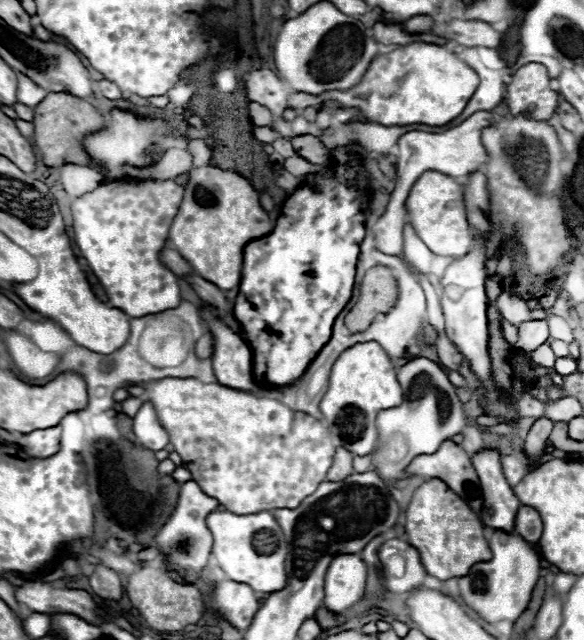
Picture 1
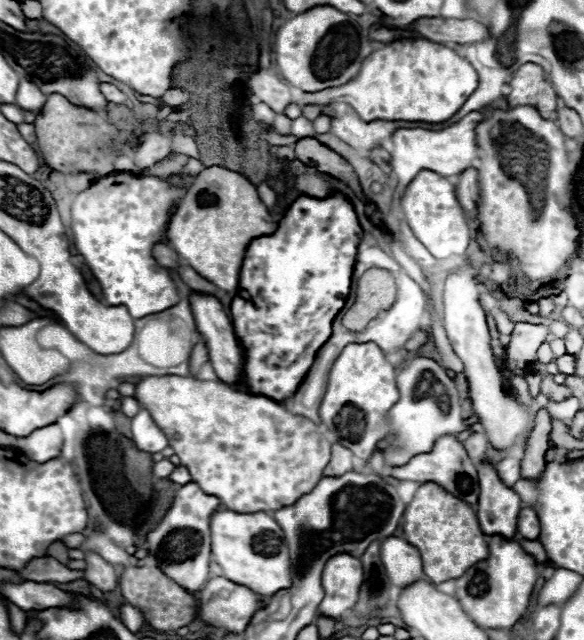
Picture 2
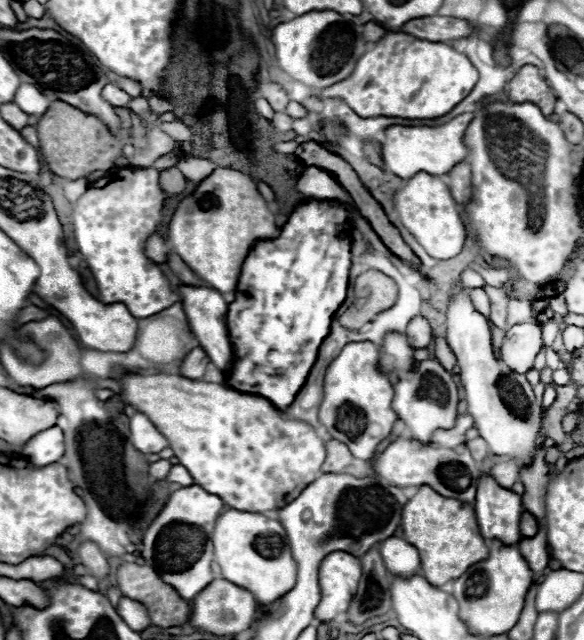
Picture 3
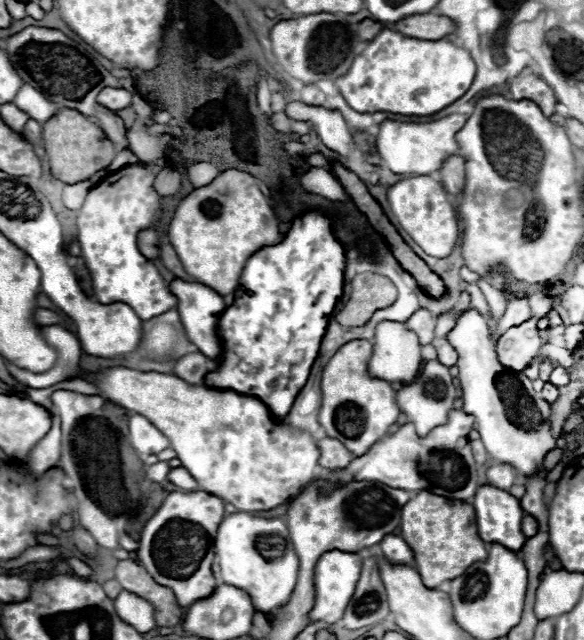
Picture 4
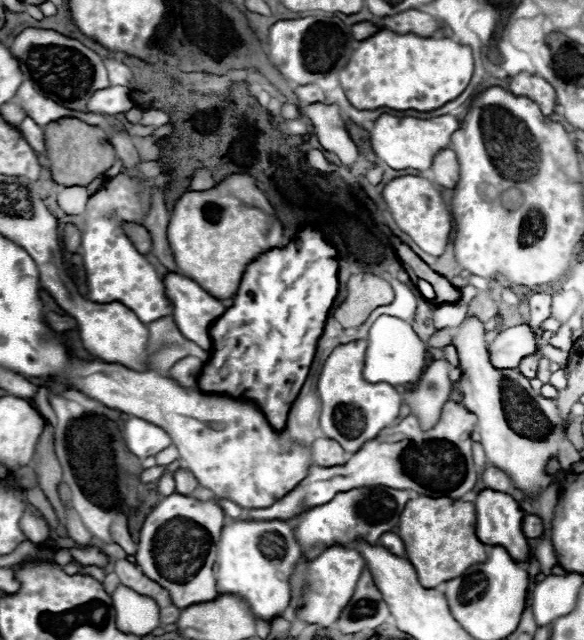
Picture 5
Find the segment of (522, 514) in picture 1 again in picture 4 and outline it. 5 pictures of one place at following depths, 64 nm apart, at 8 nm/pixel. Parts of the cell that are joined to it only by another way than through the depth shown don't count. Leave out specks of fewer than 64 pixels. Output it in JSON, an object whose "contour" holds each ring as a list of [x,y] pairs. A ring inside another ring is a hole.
{"contour":[[[524,514],[524,518],[522,518],[522,532],[528,538],[536,536],[538,534],[538,520],[534,516],[530,516],[530,514]]]}

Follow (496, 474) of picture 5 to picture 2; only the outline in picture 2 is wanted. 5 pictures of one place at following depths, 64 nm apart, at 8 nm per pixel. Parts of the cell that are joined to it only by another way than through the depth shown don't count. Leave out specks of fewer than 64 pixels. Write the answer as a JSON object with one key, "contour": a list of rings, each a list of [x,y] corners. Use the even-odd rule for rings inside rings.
{"contour":[[[504,458],[496,464],[496,472],[500,476],[500,480],[512,488],[518,480],[520,480],[520,460],[516,458]]]}

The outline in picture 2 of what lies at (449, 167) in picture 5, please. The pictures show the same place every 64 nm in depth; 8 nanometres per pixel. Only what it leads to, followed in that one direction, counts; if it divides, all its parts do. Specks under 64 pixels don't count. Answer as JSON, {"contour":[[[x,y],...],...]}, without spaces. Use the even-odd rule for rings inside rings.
{"contour":[[[466,168],[466,172],[460,174],[456,182],[456,198],[470,216],[476,214],[474,210],[478,202],[478,172],[474,168]]]}

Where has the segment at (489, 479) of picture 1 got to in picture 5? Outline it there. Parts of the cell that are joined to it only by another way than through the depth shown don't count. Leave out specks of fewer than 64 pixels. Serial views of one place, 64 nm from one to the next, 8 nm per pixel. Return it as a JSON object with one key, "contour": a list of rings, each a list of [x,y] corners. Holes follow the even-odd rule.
{"contour":[[[482,490],[478,494],[478,498],[474,500],[474,506],[476,506],[476,536],[478,536],[478,540],[482,544],[504,546],[516,562],[528,562],[530,560],[530,540],[522,532],[524,510],[520,508],[520,504],[504,492]]]}

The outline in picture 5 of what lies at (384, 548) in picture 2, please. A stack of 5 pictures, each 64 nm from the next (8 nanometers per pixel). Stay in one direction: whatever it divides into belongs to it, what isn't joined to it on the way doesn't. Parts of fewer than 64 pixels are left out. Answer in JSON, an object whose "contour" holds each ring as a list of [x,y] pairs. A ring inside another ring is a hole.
{"contour":[[[386,532],[386,534],[382,534],[380,544],[382,544],[384,548],[388,548],[388,550],[390,550],[392,554],[396,554],[396,556],[404,556],[404,554],[406,554],[406,552],[404,552],[404,542],[402,542],[400,536],[394,534],[394,532]]]}

